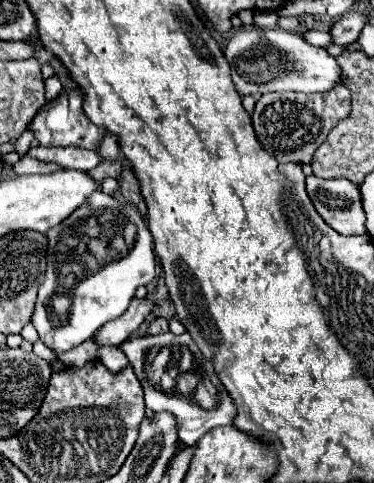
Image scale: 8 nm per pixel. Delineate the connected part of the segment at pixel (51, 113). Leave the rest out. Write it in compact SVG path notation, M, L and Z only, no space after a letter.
M73 88L67 92L63 90L57 96L57 100L45 104L35 116L35 120L31 122L31 130L35 132L35 138L41 142L41 146L77 146L77 148L95 150L105 130L89 122L81 106L83 106L83 94L79 92L79 88Z

